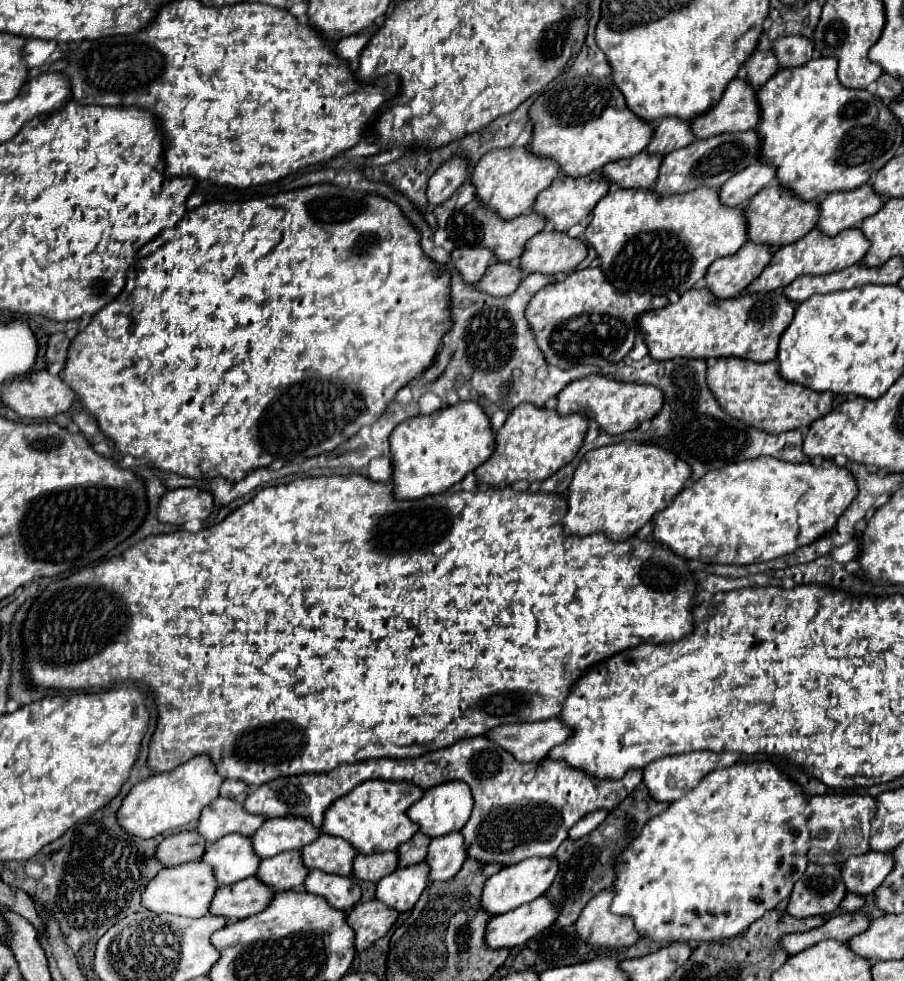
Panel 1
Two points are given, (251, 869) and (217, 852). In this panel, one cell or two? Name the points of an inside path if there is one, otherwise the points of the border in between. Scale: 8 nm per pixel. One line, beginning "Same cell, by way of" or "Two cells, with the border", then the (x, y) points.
Same cell, by way of (224, 857)

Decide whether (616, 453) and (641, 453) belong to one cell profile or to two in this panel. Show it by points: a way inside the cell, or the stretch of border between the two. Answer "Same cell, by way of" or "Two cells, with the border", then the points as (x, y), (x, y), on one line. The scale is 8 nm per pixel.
Same cell, by way of (616, 454)

